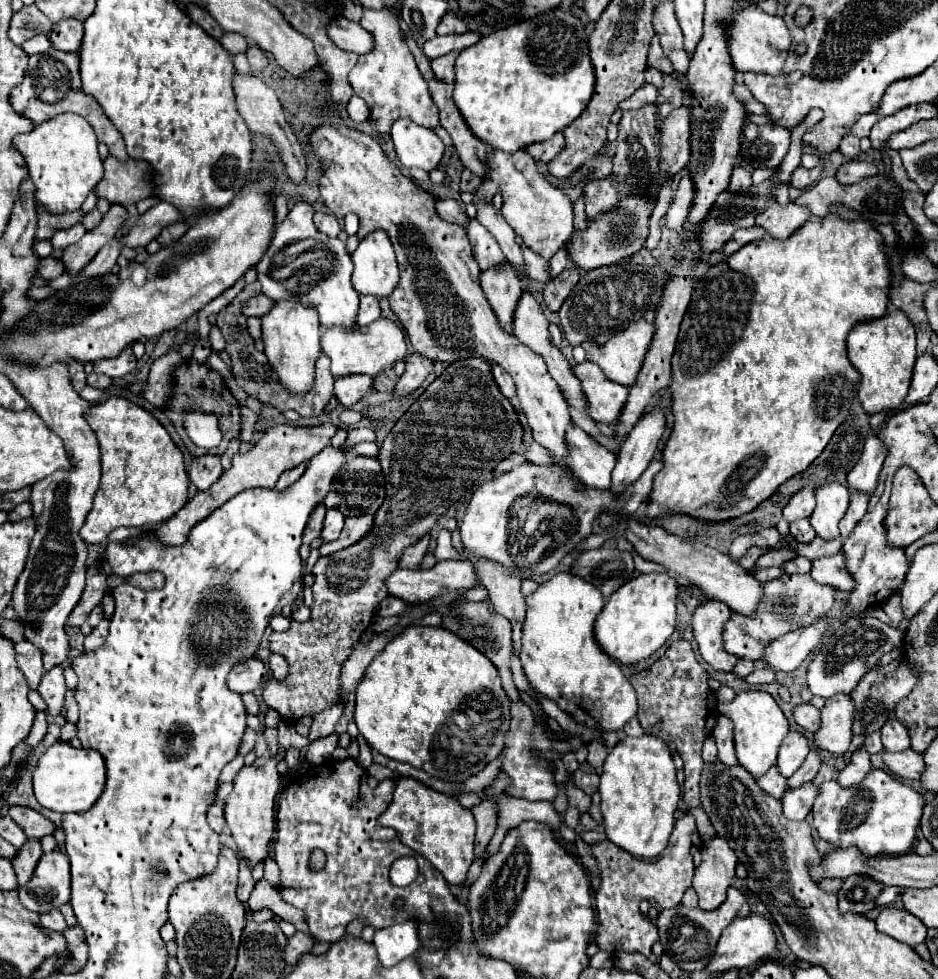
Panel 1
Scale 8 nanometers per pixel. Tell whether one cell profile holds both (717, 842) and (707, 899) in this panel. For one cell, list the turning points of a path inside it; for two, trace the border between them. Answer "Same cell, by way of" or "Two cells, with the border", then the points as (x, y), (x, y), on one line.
Same cell, by way of (710, 862)

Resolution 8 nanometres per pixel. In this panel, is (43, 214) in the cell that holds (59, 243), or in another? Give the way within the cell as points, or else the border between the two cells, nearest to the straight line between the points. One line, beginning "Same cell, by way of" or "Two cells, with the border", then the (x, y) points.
Two cells, with the border (50, 240), (54, 236), (54, 233), (57, 233), (60, 229), (67, 229), (73, 227), (74, 225), (81, 224)

